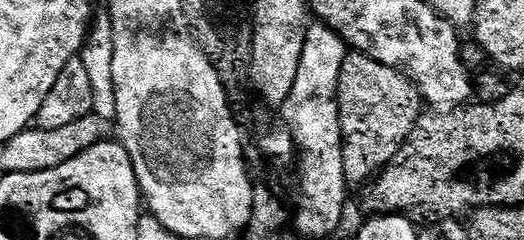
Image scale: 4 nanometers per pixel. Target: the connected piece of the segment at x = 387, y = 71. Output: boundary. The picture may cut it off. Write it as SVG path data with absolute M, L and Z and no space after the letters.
M350 53L347 54L344 65L340 69L340 81L338 82L338 120L340 121L340 129L342 130L342 156L344 157L344 177L346 178L347 184L351 188L358 187L362 189L367 186L377 176L379 171L387 166L392 161L392 157L396 157L396 153L404 145L404 141L412 133L412 129L416 125L418 116L423 114L424 111L424 100L418 93L418 87L410 80L410 76L405 71L384 65L380 61L375 59L369 59L367 55L361 53Z

